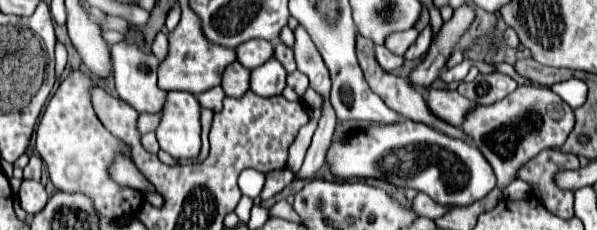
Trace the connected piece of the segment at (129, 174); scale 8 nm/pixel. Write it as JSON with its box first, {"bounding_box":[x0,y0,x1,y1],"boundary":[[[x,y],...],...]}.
{"bounding_box":[111,159,155,193],"boundary":[[[117,159],[111,167],[111,173],[113,173],[113,179],[121,185],[129,185],[133,189],[139,189],[139,191],[149,191],[149,193],[155,193],[155,187],[147,181],[147,177],[129,161],[129,159]]]}

